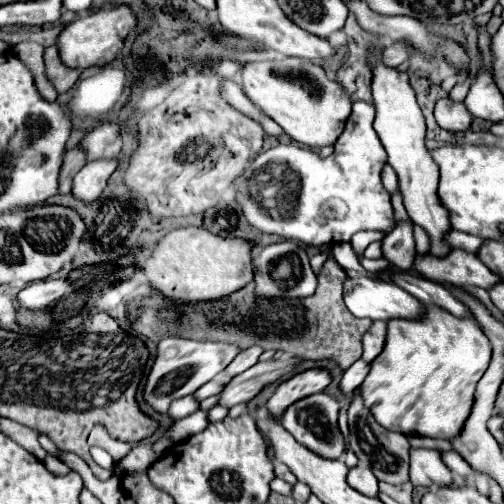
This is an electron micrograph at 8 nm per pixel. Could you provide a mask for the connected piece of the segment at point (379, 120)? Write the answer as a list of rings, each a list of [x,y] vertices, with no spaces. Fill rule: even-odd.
[[[376,48],[376,58],[372,60],[374,66],[374,80],[372,80],[372,96],[374,96],[374,108],[376,108],[376,132],[388,152],[388,164],[396,170],[398,174],[398,184],[400,192],[404,198],[404,206],[408,210],[408,216],[414,224],[422,226],[432,240],[430,252],[436,256],[444,256],[450,246],[442,242],[444,232],[448,232],[450,220],[446,216],[446,208],[440,204],[436,196],[436,184],[438,184],[438,168],[430,156],[430,152],[424,146],[424,136],[426,136],[426,124],[424,116],[420,112],[420,106],[416,102],[414,90],[408,84],[408,76],[404,72],[398,72],[394,68],[386,68],[380,62],[382,50]]]

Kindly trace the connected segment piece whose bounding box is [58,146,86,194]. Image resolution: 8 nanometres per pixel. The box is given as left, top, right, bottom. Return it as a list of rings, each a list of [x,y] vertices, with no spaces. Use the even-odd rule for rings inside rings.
[[[72,148],[64,154],[62,160],[62,168],[60,168],[60,176],[58,176],[58,194],[70,194],[70,184],[72,184],[72,176],[86,164],[84,154],[80,152],[80,148]]]

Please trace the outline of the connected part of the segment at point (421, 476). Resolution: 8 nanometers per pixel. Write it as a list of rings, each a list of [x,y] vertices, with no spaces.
[[[410,450],[410,482],[414,486],[450,486],[452,474],[440,458],[438,450]]]

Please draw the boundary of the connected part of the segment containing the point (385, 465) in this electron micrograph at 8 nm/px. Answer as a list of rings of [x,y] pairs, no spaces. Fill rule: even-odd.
[[[356,388],[352,392],[352,400],[348,406],[348,426],[350,426],[350,448],[358,456],[358,460],[360,460],[358,464],[362,468],[370,468],[374,472],[374,476],[382,482],[390,482],[390,484],[408,482],[408,450],[410,450],[410,444],[406,440],[406,436],[388,432],[386,428],[382,428],[374,420],[372,412],[362,402],[360,388]]]

